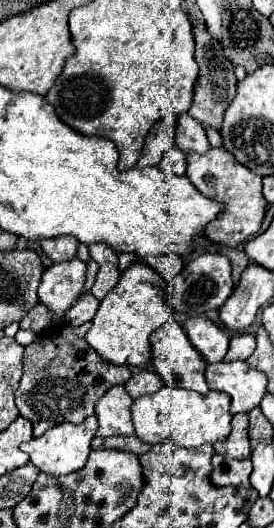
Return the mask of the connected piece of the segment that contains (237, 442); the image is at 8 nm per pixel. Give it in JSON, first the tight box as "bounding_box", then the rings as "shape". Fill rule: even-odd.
{"bounding_box":[213,414,251,458],"shape":[[[235,414],[231,420],[231,434],[227,436],[227,440],[217,442],[213,448],[217,454],[229,456],[229,458],[249,458],[251,456],[251,446],[249,446],[249,438],[247,438],[247,426],[249,426],[249,418],[247,414]]]}

